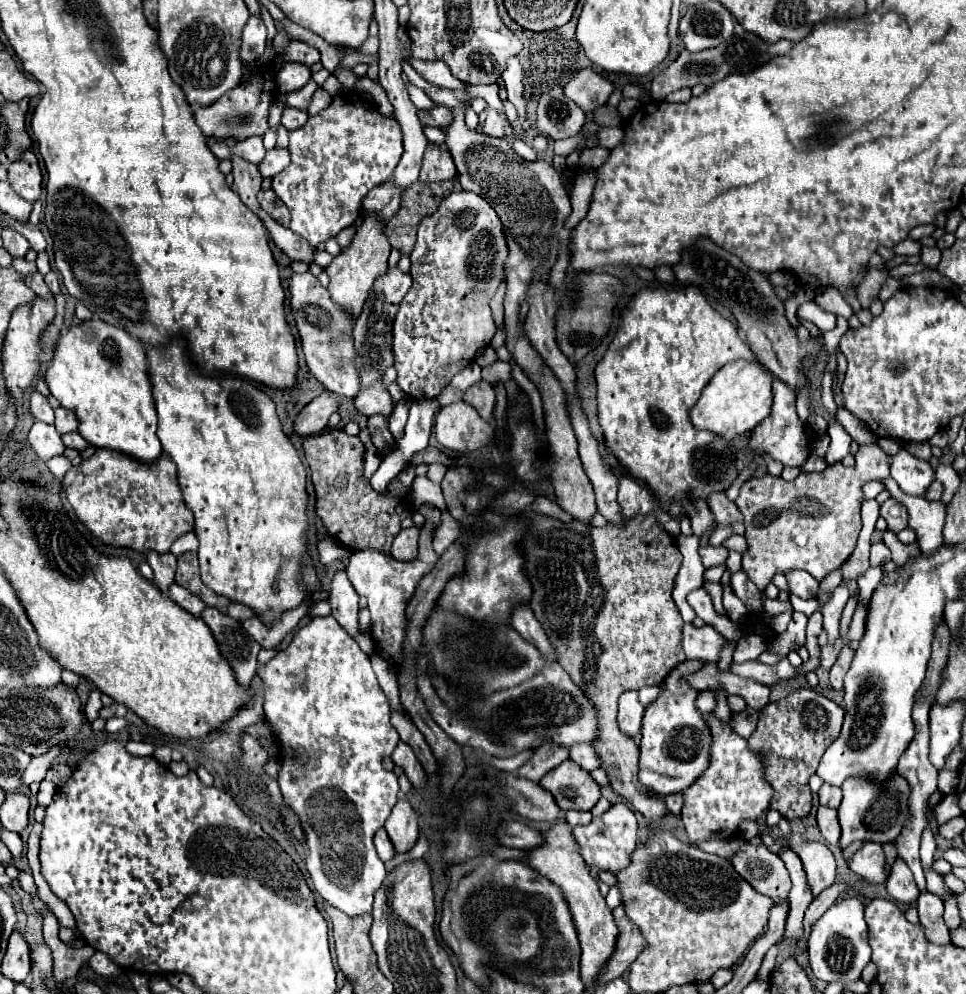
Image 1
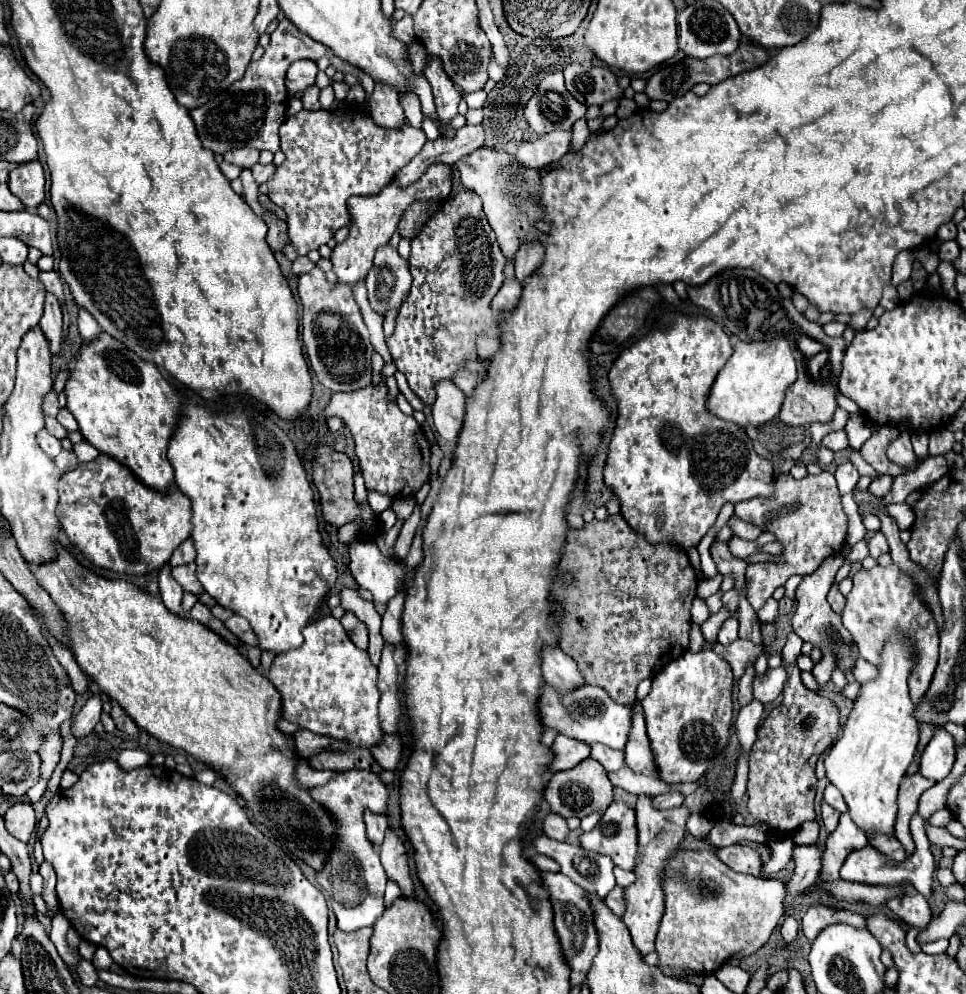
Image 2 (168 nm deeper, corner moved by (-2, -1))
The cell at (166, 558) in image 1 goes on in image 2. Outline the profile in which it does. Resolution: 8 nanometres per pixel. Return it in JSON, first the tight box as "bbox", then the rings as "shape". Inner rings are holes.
{"bbox":[159,566,185,618],"shape":[[[163,566],[161,572],[159,572],[159,592],[161,592],[161,600],[165,604],[165,608],[181,618],[185,618],[185,612],[181,608],[181,596],[183,596],[183,590],[181,586],[171,580],[171,568],[169,566]]]}

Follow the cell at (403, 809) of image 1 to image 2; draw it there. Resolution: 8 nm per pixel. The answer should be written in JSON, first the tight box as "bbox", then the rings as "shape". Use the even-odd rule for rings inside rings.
{"bbox":[379,828,413,898],"shape":[[[391,828],[387,830],[385,840],[379,848],[379,856],[381,856],[387,878],[401,888],[401,896],[403,898],[413,896],[413,882],[409,878],[407,850],[405,850],[405,844],[397,838],[397,834]]]}

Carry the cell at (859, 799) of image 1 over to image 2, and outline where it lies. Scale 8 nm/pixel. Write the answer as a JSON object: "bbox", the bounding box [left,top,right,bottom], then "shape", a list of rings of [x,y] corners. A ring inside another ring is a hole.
{"bbox":[819,814,865,880],"shape":[[[841,814],[839,826],[829,834],[827,848],[823,854],[823,868],[819,878],[821,880],[839,880],[839,868],[843,866],[845,858],[865,846],[865,832],[855,826],[849,814]]]}

